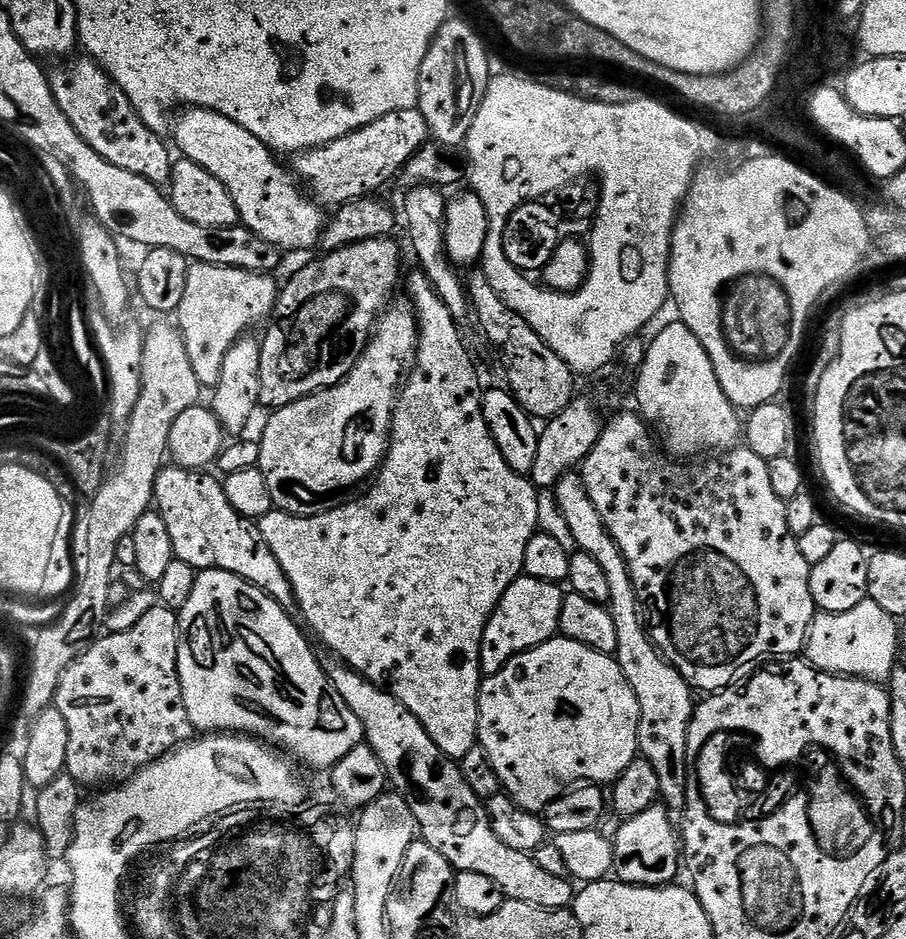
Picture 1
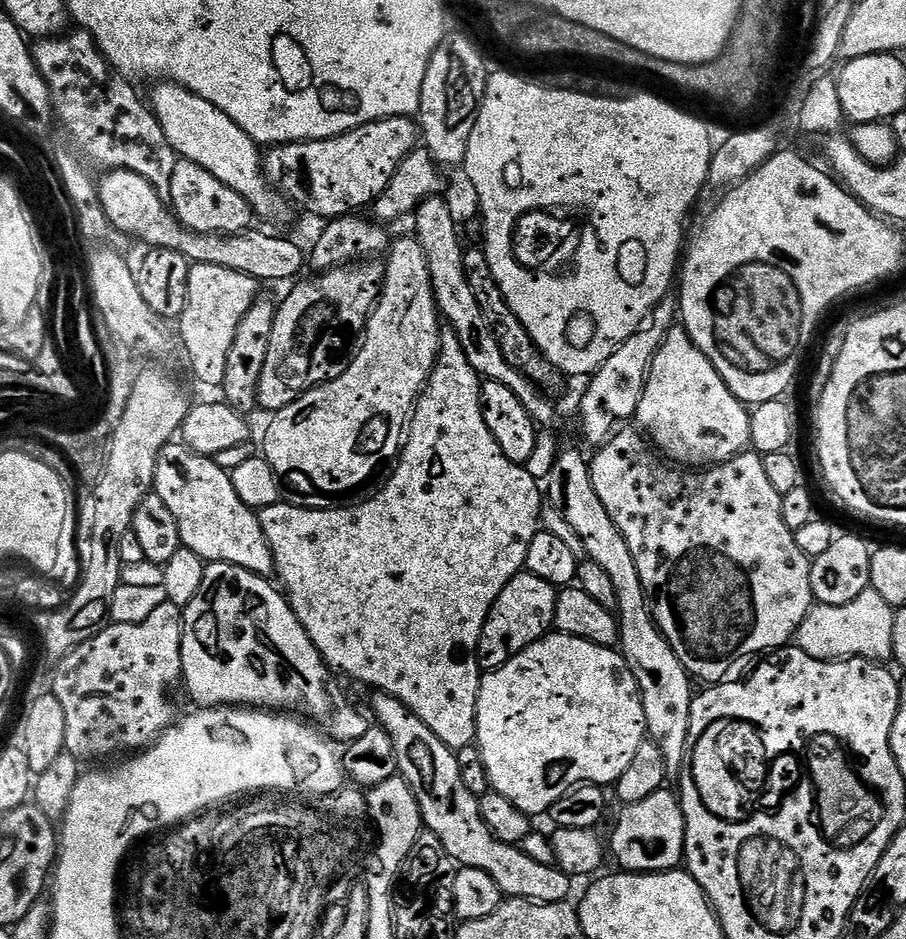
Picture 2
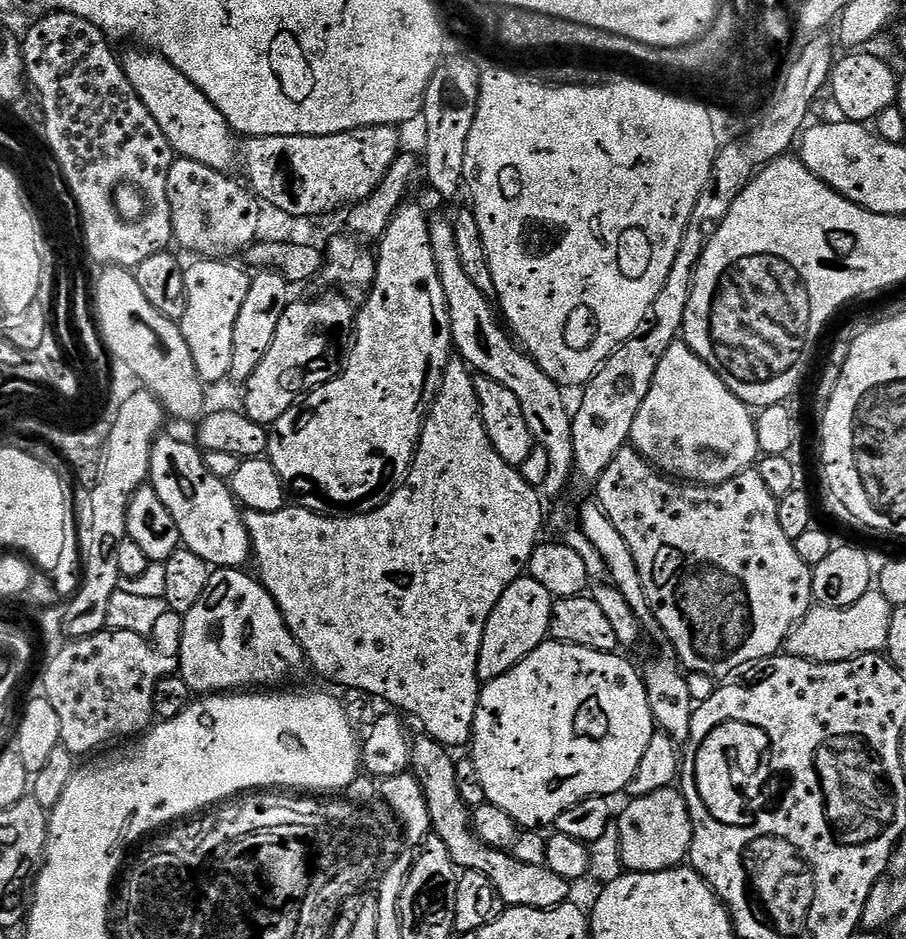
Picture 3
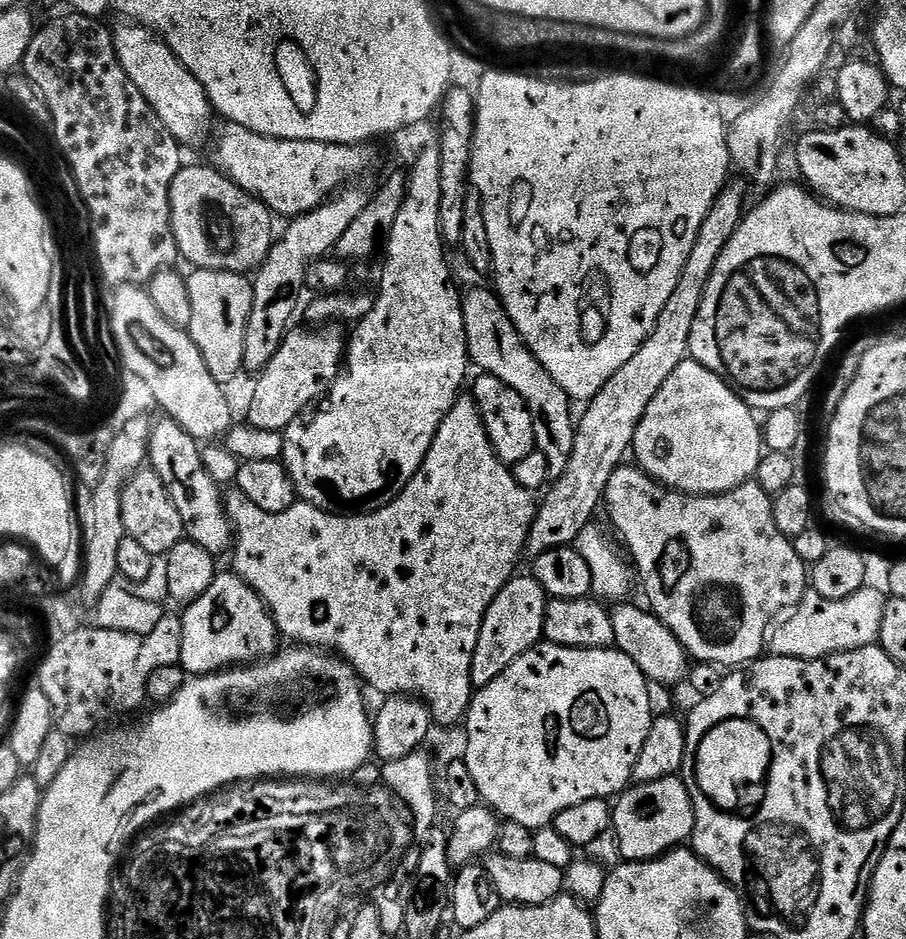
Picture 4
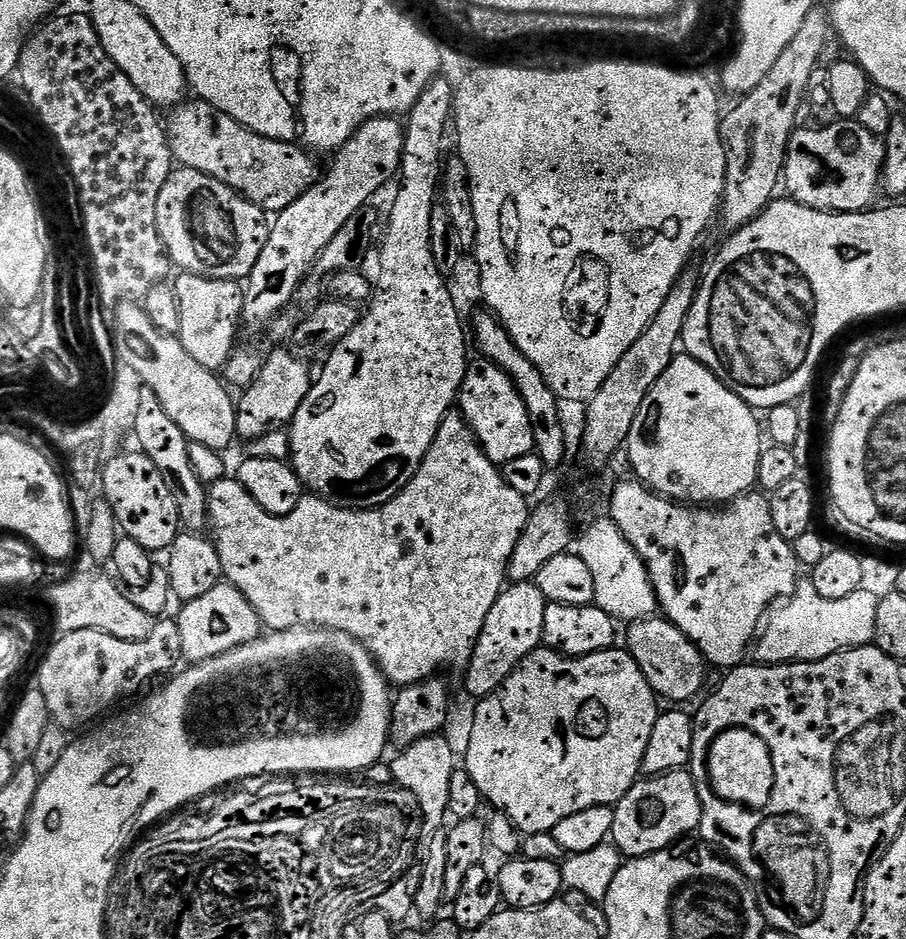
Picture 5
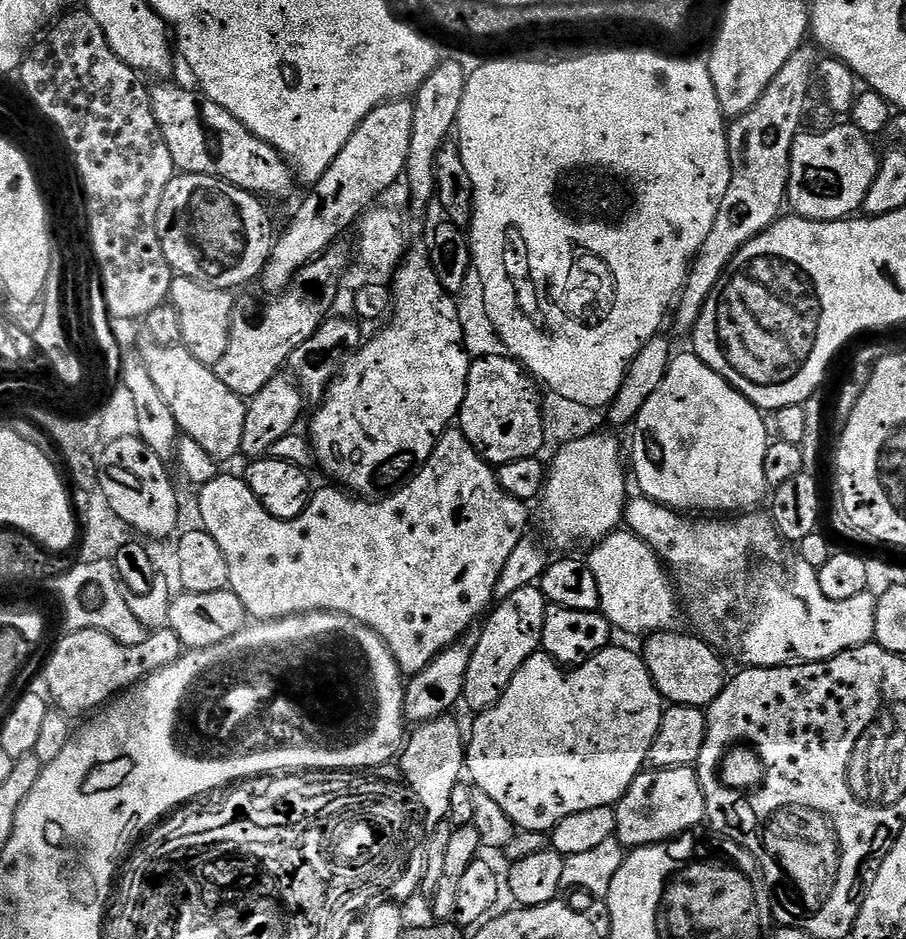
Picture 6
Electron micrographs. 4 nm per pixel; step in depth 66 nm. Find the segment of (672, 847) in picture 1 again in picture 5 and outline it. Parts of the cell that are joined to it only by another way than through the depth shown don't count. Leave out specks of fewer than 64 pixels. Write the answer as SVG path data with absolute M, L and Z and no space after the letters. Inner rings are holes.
M681 770L640 778L614 805L614 826L610 840L621 857L649 856L683 841L687 832L695 833L701 818L702 806L691 771Z

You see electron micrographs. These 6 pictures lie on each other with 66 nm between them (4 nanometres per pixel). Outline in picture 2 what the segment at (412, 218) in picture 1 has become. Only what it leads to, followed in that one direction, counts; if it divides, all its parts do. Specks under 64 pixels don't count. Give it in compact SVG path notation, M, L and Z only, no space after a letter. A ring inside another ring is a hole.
M443 195L432 196L414 210L416 229L414 235L422 246L422 254L426 254L426 266L430 266L432 289L436 295L436 307L447 327L462 342L462 350L466 350L466 358L470 358L470 366L484 380L493 380L510 390L526 406L530 418L537 426L552 424L556 420L556 408L541 394L536 385L528 380L514 366L506 362L502 354L502 346L498 346L498 338L486 322L481 307L478 306L474 293L470 291L470 282L466 282L464 269L465 245L460 245L460 228L456 225L456 216L450 205L444 201Z

